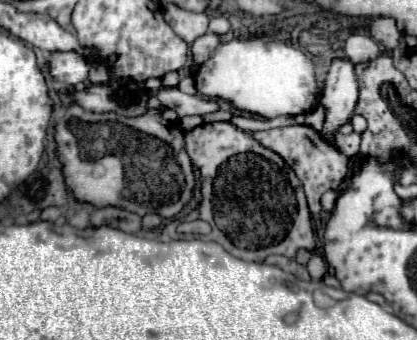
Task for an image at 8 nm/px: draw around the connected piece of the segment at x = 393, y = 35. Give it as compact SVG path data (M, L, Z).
M375 18L371 22L371 36L381 42L385 48L395 48L399 44L399 38L401 38L401 32L397 30L395 26L395 20L393 18Z

